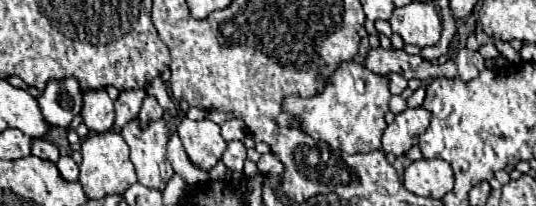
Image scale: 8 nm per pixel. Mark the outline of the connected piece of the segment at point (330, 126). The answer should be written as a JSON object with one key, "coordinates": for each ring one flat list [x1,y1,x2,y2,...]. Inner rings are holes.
{"coordinates":[[352,60,352,62,344,62,338,66,338,70,328,78,326,88,322,94,312,96,312,98,300,98,300,96,288,96,282,104,282,110,302,118,304,122,304,132,316,140,326,142,330,148,342,150,346,154,358,154,358,152,374,152,380,150,380,138,382,138,382,130,386,128,386,112,388,112,388,100,390,100,390,90,388,90,388,82,384,76,374,74,370,70,366,70,364,64]]}

